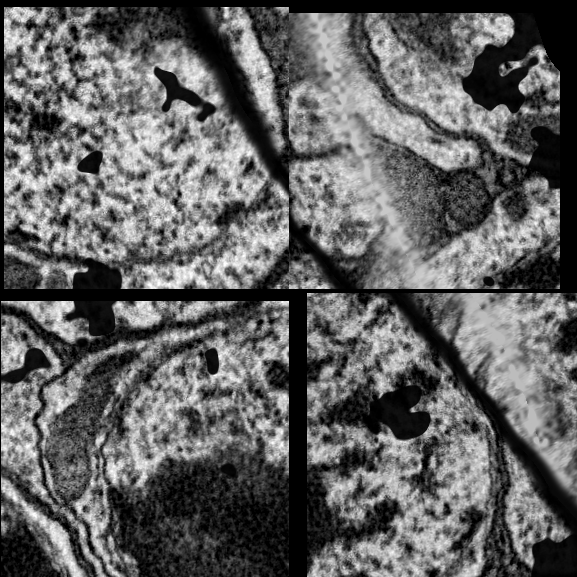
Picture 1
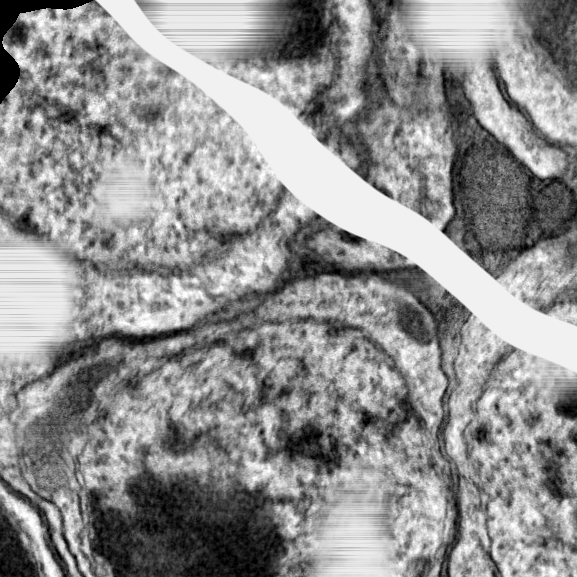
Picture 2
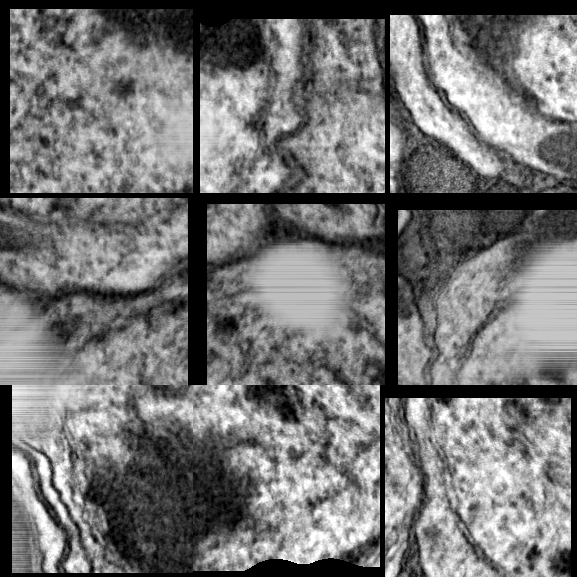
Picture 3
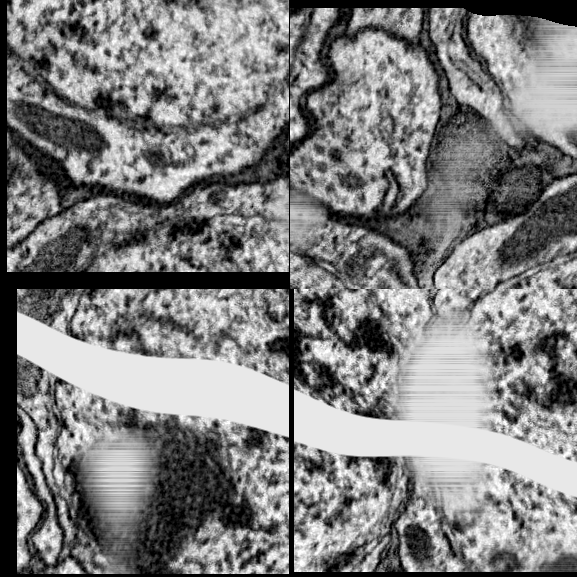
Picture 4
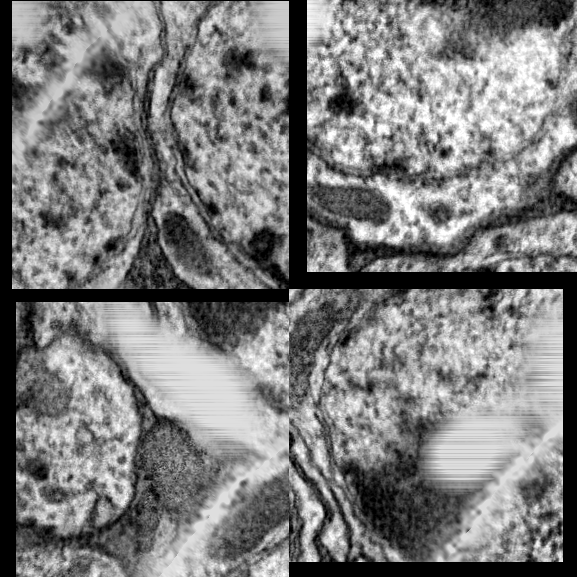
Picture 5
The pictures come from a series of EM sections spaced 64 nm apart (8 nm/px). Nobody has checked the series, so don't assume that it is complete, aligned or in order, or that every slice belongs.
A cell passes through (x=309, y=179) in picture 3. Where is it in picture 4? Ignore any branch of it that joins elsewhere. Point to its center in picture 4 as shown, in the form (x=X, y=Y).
(x=344, y=166)

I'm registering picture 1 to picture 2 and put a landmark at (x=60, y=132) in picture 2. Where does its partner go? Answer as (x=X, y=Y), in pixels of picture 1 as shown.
(x=39, y=141)

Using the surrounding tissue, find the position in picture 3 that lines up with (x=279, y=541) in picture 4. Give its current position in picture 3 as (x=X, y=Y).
(x=288, y=538)

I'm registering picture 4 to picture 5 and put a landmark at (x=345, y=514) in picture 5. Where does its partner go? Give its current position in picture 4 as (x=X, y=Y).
(x=60, y=514)

